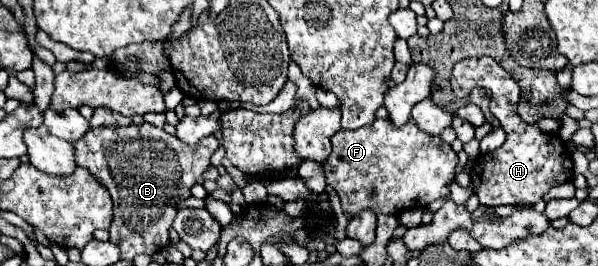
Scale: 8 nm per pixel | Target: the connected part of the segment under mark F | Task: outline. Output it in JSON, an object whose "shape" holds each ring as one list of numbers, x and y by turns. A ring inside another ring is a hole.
{"shape":[[375,120,373,124,357,130,339,130,339,134,333,136,331,144,333,152,323,164,327,186,339,194,343,212,351,216,359,214,367,206,377,214,399,214,407,208,423,208,433,200,447,196,449,194,447,184,455,180,457,154,453,152,451,144,443,142,439,136,429,136,417,130,417,126,413,126,413,120,401,126,401,130,393,130,393,126,389,126,389,120]]}

